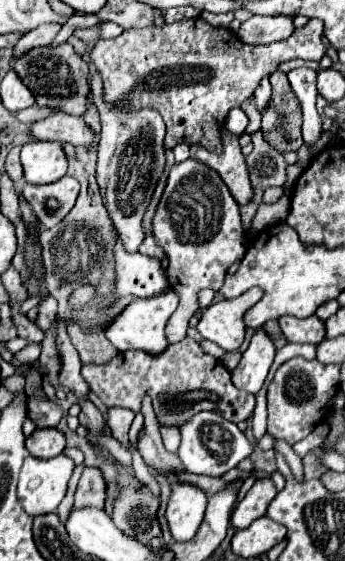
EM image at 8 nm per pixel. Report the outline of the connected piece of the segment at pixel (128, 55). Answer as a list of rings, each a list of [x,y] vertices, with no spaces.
[[[189,18],[169,26],[151,24],[147,28],[129,28],[123,30],[123,34],[117,38],[99,40],[91,52],[91,60],[103,78],[105,100],[113,104],[115,102],[133,104],[135,108],[151,106],[161,112],[167,124],[165,148],[175,148],[177,144],[185,142],[185,144],[205,144],[205,148],[221,152],[219,132],[225,124],[227,112],[239,106],[249,96],[253,96],[261,76],[269,76],[269,72],[273,72],[273,68],[277,68],[281,62],[293,58],[321,60],[327,52],[327,48],[321,42],[321,34],[323,34],[321,20],[309,20],[309,24],[305,28],[297,28],[293,36],[289,36],[289,40],[273,42],[269,46],[249,46],[241,44],[241,40],[237,40],[237,36],[227,28],[215,28],[211,24],[205,24],[205,20],[201,18]]]

